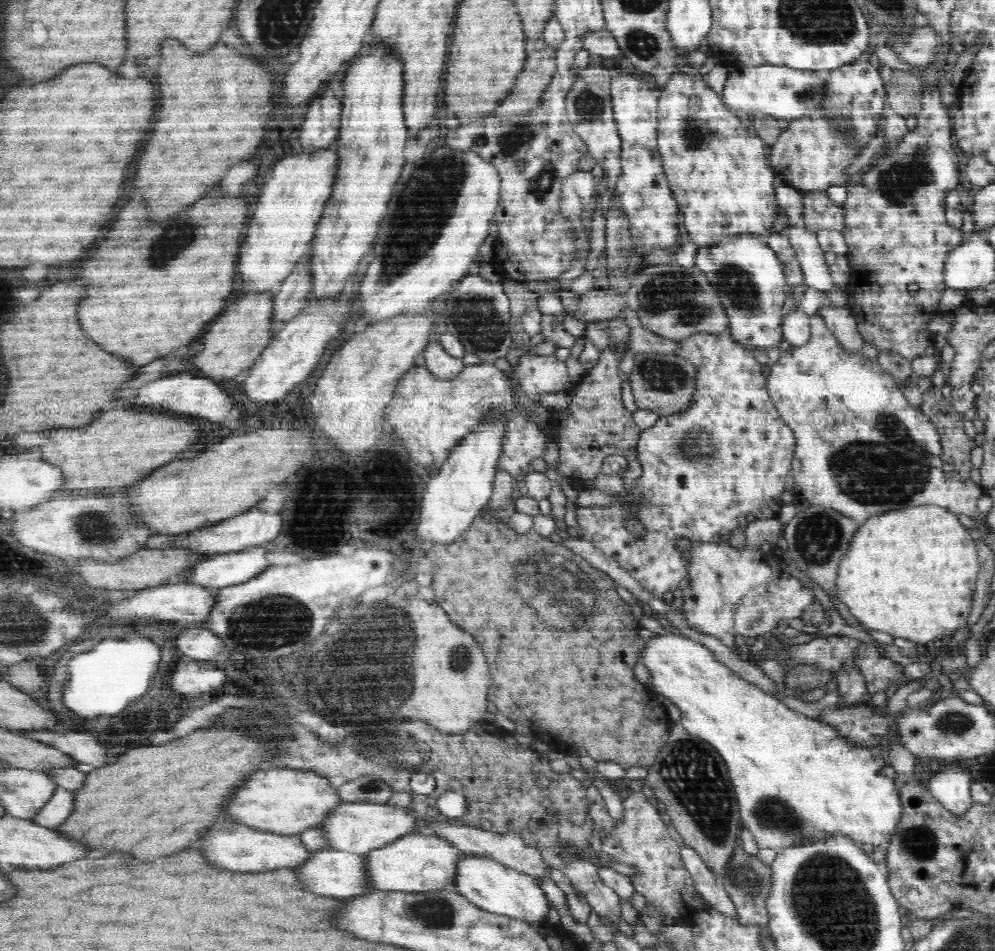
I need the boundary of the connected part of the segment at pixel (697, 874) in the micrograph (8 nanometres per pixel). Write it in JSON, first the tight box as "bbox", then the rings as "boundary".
{"bbox":[681,845,737,921],"boundary":[[[685,845],[681,848],[681,857],[685,864],[684,868],[690,873],[692,881],[694,881],[696,890],[714,906],[716,911],[737,921],[737,912],[733,900],[728,898],[720,879],[708,870],[700,855]]]}

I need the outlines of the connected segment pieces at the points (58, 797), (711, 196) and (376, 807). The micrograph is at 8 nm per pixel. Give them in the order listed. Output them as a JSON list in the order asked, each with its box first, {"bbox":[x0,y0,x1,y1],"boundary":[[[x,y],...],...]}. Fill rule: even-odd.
[{"bbox":[30,788,75,828],"boundary":[[[56,788],[52,798],[30,819],[46,828],[60,826],[75,808],[75,794],[62,788]]]},{"bbox":[658,70,779,246],"boundary":[[[684,70],[666,81],[662,98],[658,97],[658,152],[663,171],[676,200],[680,200],[682,224],[690,234],[690,240],[698,246],[726,242],[736,234],[762,234],[769,232],[779,218],[778,199],[774,188],[774,174],[766,166],[764,141],[742,128],[742,122],[723,103],[722,96],[708,87],[708,83],[694,82],[694,71]]]},{"bbox":[318,803,419,855],"boundary":[[[342,803],[318,827],[323,830],[330,849],[365,855],[412,834],[419,822],[407,807],[386,806],[385,803]]]}]

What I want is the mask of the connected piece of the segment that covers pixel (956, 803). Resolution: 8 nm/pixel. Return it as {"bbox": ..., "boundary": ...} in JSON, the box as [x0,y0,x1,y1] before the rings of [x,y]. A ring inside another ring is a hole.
{"bbox":[927,768,972,816],"boundary":[[[942,768],[927,778],[932,796],[952,814],[962,816],[972,806],[972,779],[964,768]]]}

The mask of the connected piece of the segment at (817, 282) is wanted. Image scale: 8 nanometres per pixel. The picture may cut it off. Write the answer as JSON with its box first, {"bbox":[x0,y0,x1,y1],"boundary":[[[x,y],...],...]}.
{"bbox":[781,227,847,308],"boundary":[[[786,227],[781,232],[784,232],[792,242],[792,249],[796,261],[802,268],[805,284],[811,290],[825,293],[826,304],[836,308],[847,308],[846,289],[840,290],[840,286],[834,284],[817,235],[806,228],[796,227]]]}

